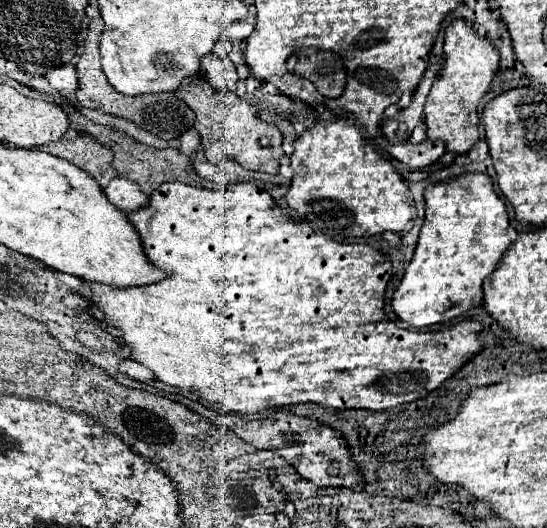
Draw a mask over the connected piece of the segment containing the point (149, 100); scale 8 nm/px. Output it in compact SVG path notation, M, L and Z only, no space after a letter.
M99 18L91 20L91 32L89 32L89 38L85 40L85 50L83 50L81 60L77 64L77 78L79 78L79 88L75 92L77 102L85 108L95 108L99 112L131 120L133 124L141 126L143 130L147 130L147 132L151 132L163 140L179 138L181 134L191 130L195 124L195 116L193 116L191 108L183 100L177 98L177 94L167 92L167 94L147 94L147 96L123 96L109 86L109 82L101 70L101 64L99 64L99 60L101 60L99 58L99 36L101 36L101 32L103 32L103 26L101 26Z

